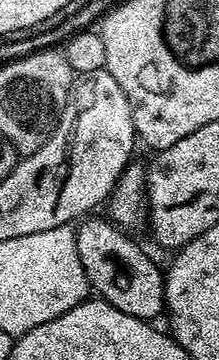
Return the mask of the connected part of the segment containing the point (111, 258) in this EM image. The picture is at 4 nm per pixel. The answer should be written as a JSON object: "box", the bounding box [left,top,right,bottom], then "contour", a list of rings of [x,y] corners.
{"box":[76,218,166,321],"contour":[[[85,218],[76,225],[77,249],[79,250],[79,262],[85,276],[89,280],[90,289],[100,299],[107,301],[115,310],[123,310],[123,314],[131,314],[140,320],[156,321],[160,312],[166,311],[165,303],[165,278],[162,269],[157,269],[157,264],[132,240],[128,231],[122,230],[108,218],[93,220]]]}

